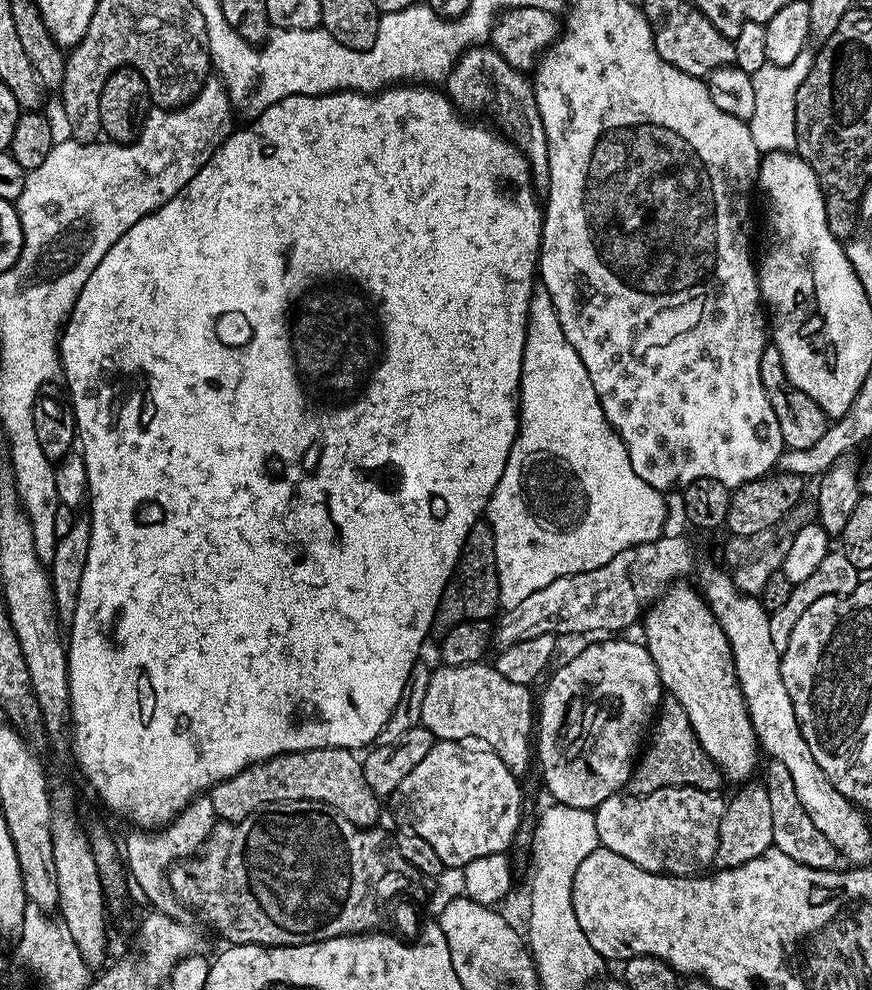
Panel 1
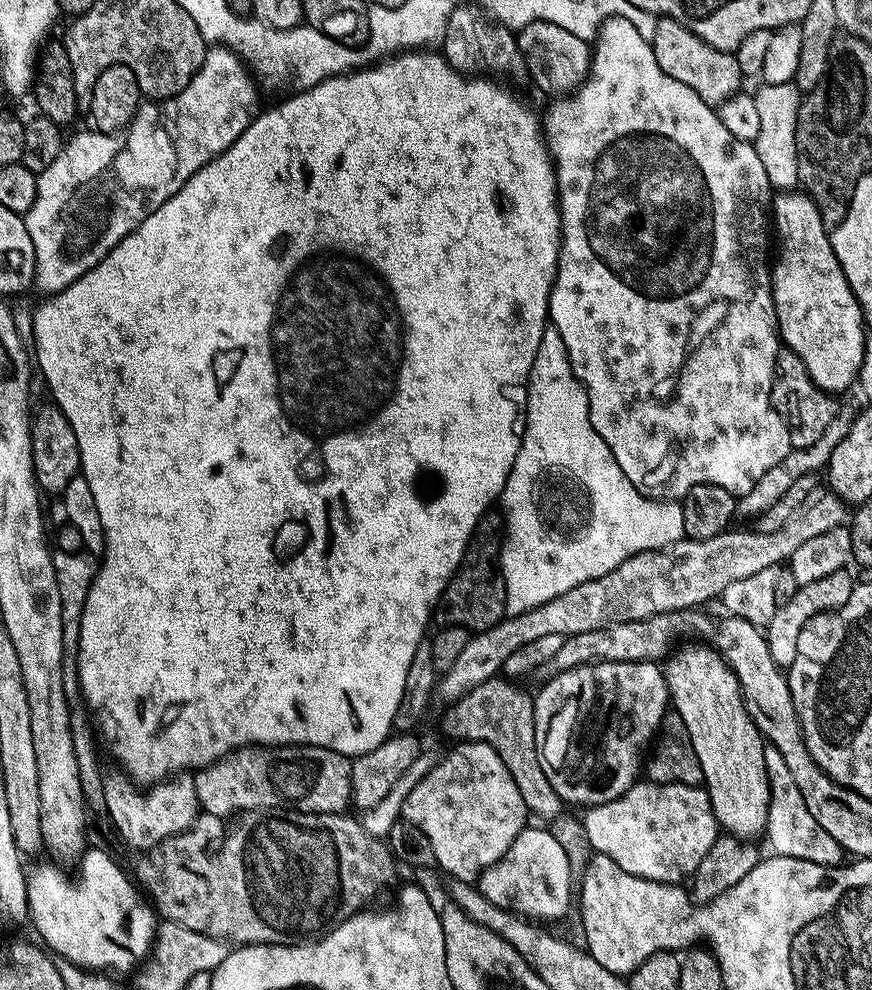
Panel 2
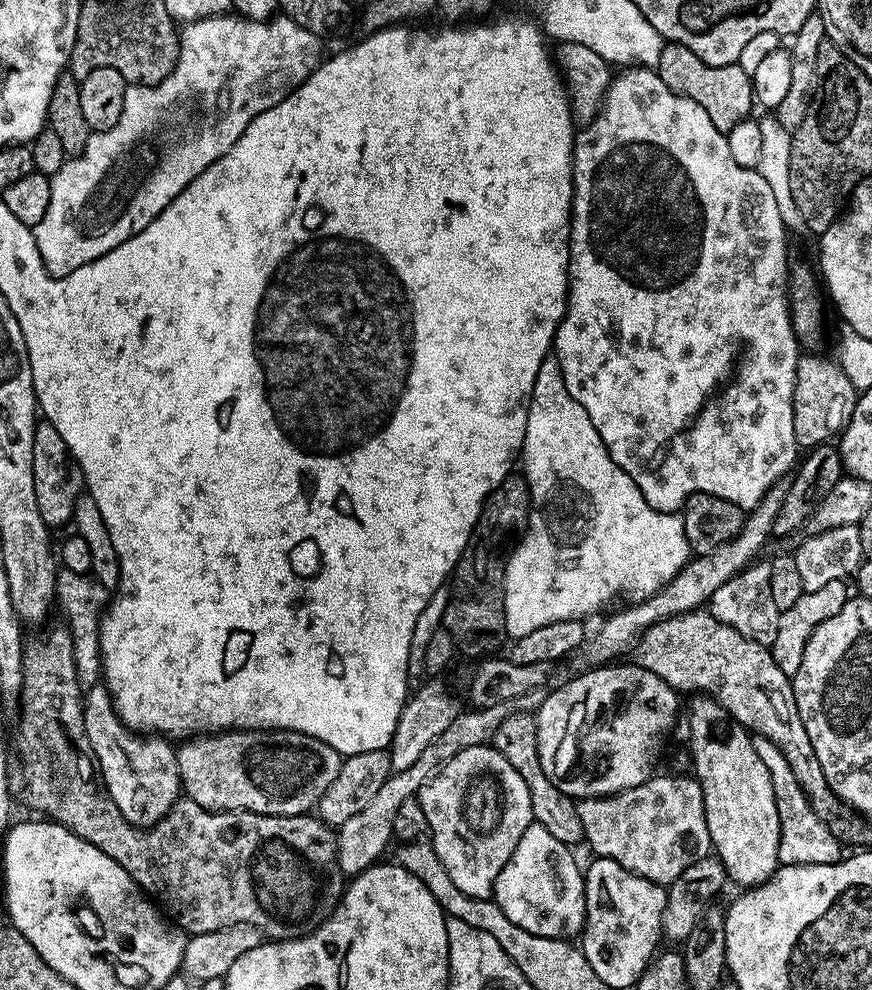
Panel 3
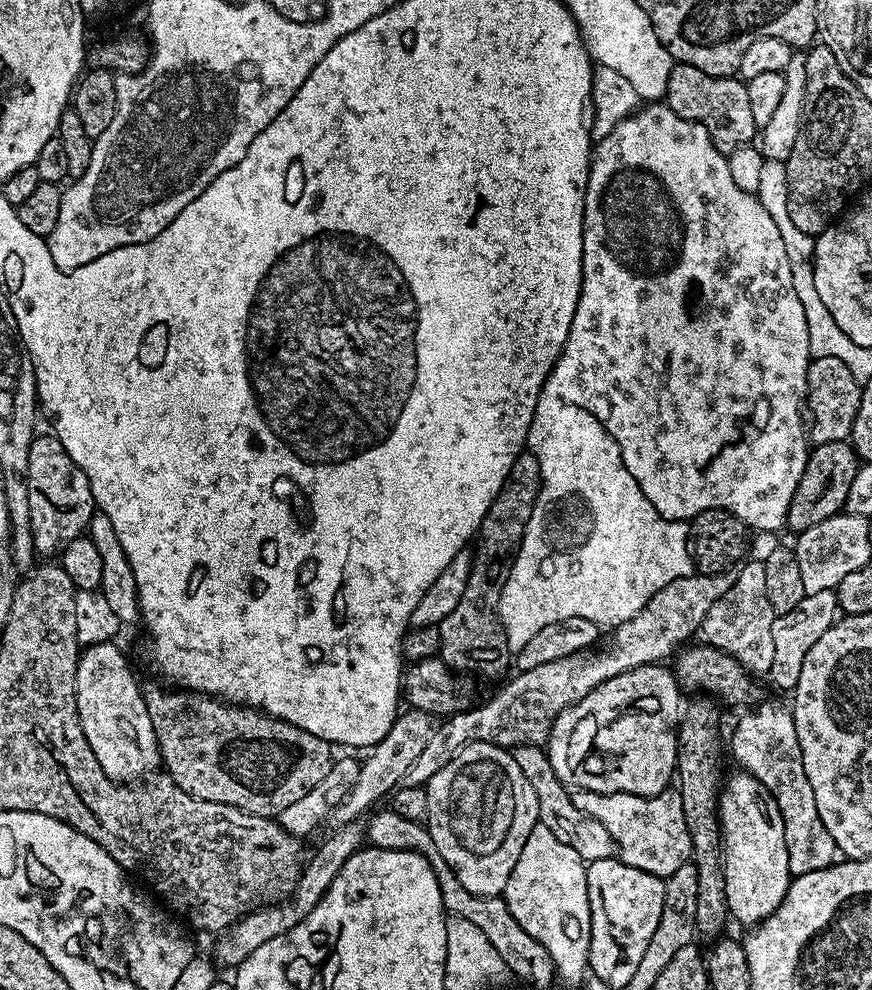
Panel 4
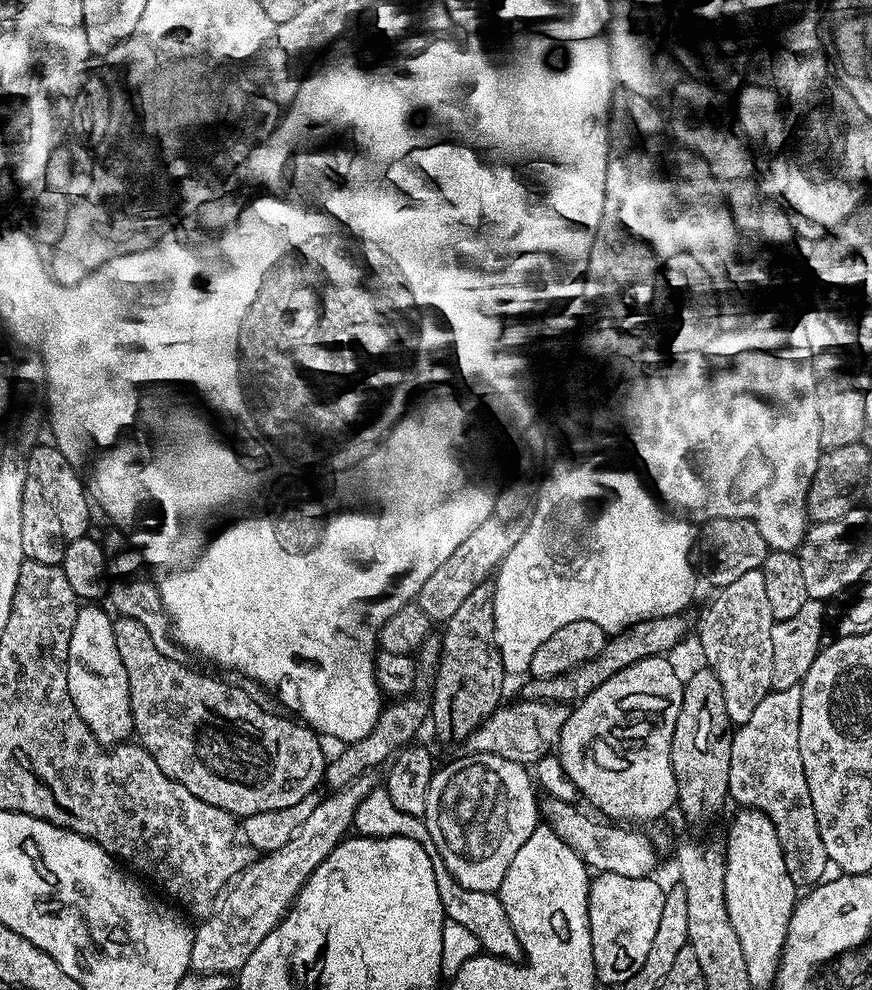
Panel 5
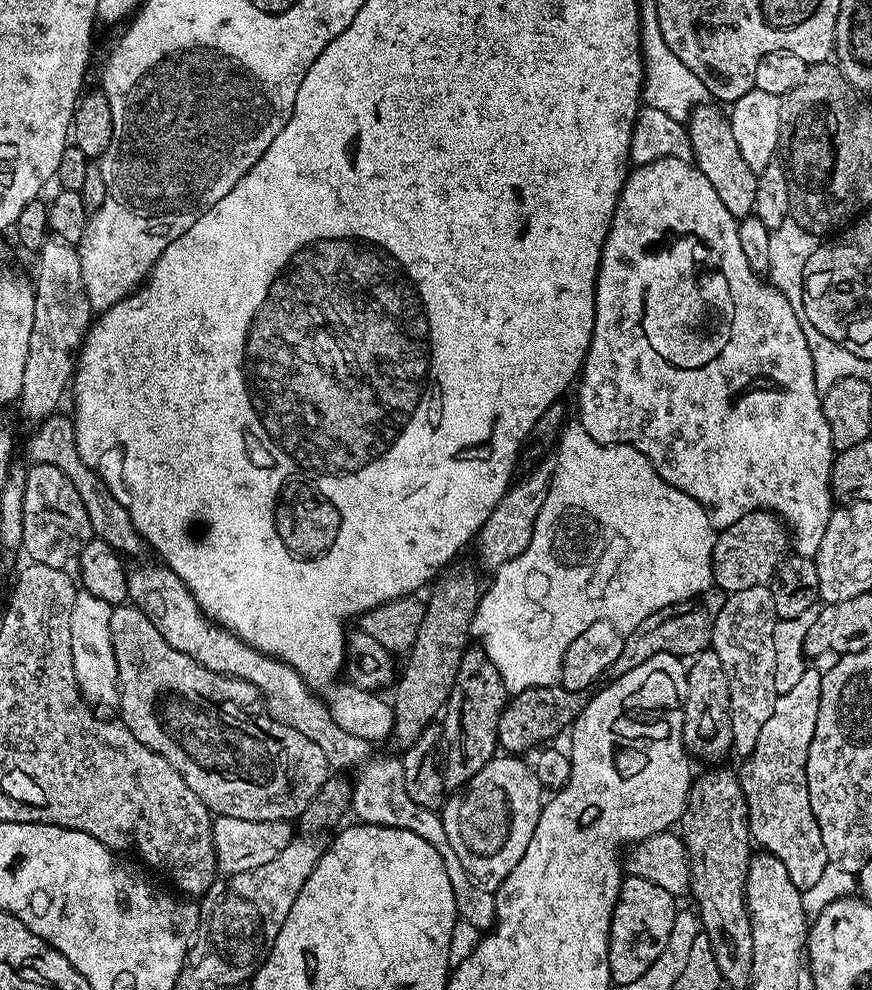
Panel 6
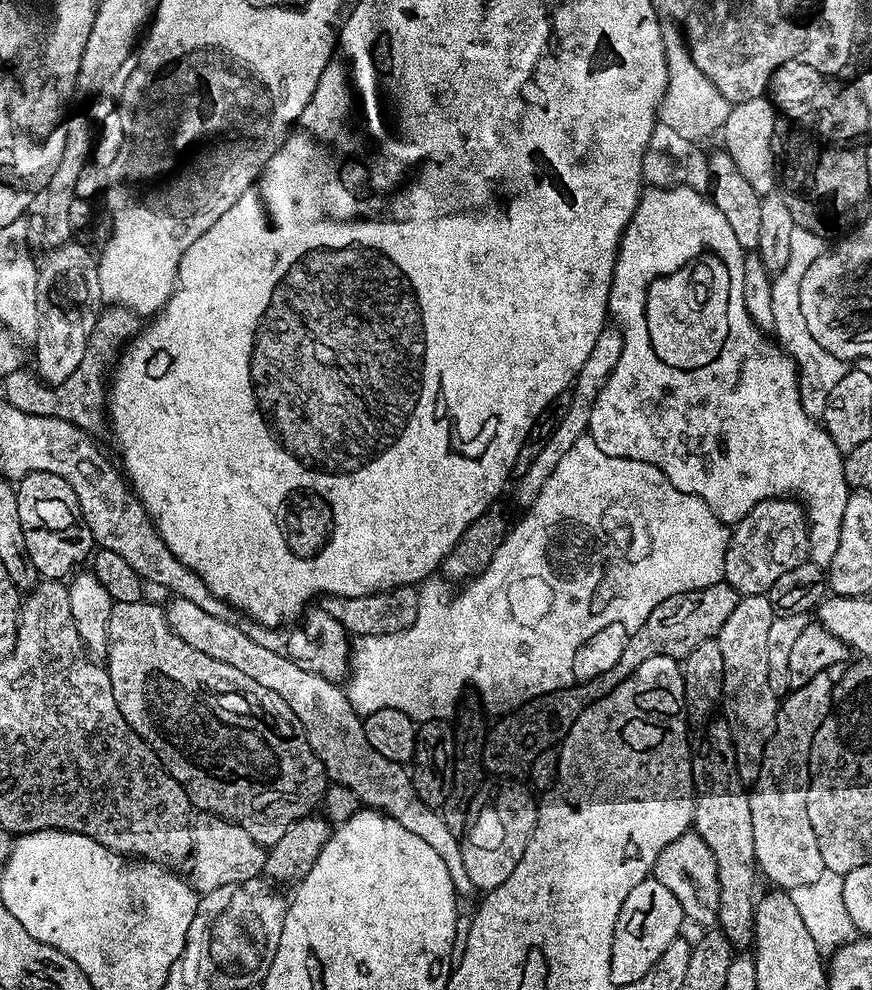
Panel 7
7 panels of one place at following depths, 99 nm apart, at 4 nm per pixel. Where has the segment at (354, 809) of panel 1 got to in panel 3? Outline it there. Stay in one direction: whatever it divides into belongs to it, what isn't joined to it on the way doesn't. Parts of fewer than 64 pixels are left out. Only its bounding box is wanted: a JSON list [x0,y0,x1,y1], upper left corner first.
[176,730,342,816]

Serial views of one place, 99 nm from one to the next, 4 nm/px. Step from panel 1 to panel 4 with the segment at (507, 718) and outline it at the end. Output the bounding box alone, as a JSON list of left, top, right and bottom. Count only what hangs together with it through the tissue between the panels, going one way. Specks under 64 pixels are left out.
[514,744,614,862]

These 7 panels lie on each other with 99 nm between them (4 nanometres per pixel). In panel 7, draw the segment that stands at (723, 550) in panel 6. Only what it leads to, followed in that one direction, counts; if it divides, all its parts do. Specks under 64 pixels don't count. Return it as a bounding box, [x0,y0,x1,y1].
[723,498,808,596]

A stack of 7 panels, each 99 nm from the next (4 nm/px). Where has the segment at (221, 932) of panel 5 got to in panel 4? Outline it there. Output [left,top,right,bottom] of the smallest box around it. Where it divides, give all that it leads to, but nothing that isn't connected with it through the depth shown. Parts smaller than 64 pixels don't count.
[330,707,434,825]

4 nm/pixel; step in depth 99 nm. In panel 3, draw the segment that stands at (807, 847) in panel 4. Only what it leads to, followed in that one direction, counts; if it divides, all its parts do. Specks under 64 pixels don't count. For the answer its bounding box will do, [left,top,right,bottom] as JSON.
[752,736,841,866]

